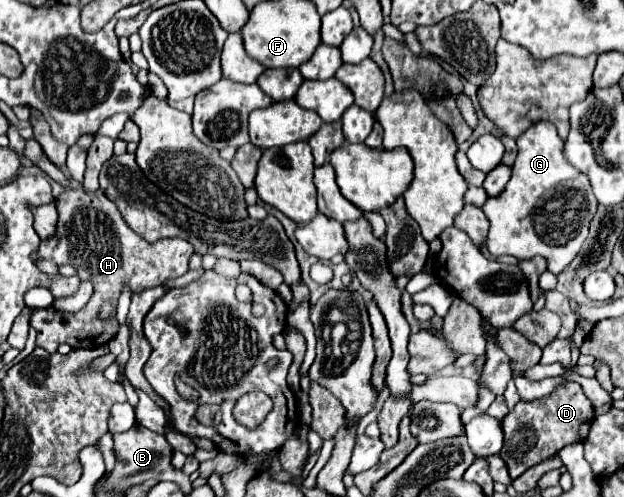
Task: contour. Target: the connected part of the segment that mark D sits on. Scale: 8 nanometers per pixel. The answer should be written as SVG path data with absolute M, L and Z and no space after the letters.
M574 381L560 383L560 387L556 387L556 391L552 391L552 395L546 399L534 399L532 403L518 401L516 407L502 419L504 447L500 451L500 457L506 461L510 477L516 479L526 469L554 457L562 447L574 441L582 441L588 435L592 417L592 403L584 395L580 383Z

